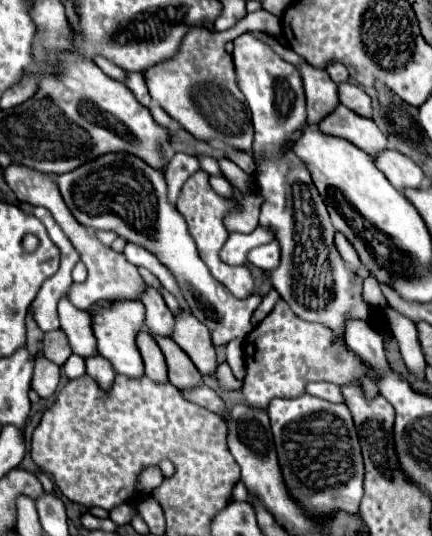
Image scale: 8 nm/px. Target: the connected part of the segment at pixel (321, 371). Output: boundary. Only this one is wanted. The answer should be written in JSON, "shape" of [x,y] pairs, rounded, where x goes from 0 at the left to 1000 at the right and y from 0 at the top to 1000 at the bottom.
{"shape":[[[646,560],[627,586],[576,619],[563,634],[563,668],[572,683],[563,739],[576,757],[618,761],[632,743],[683,743],[706,731],[711,713],[808,716],[822,705],[840,713],[845,739],[859,746],[877,735],[873,716],[845,698],[836,675],[822,672],[808,649],[771,642],[771,619],[748,604],[725,604],[688,593],[674,575]]]}

